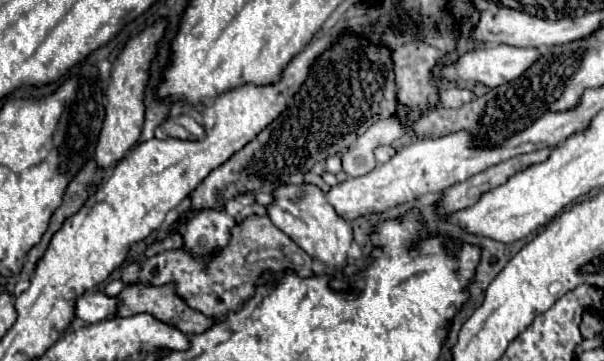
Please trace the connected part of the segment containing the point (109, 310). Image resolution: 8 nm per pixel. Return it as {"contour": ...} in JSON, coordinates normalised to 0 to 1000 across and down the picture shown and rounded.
{"contour":[[[167,809],[161,814],[137,814],[124,831],[124,875],[134,881],[144,898],[157,898],[164,886],[174,886],[190,870],[194,831],[177,825]]]}

